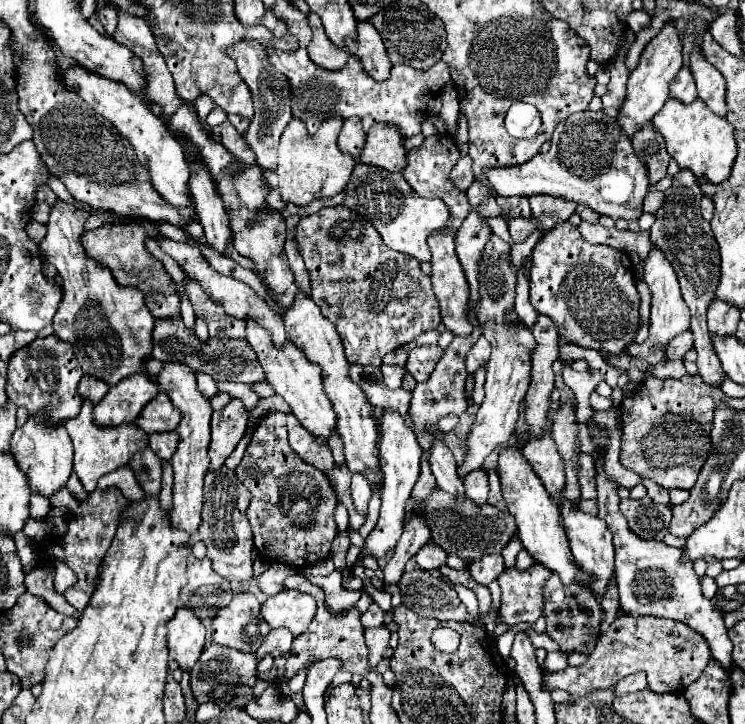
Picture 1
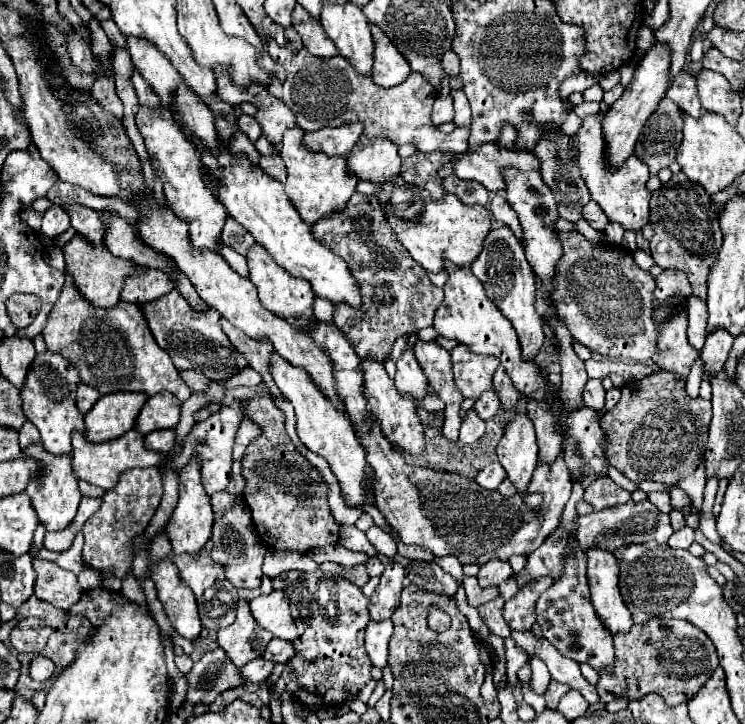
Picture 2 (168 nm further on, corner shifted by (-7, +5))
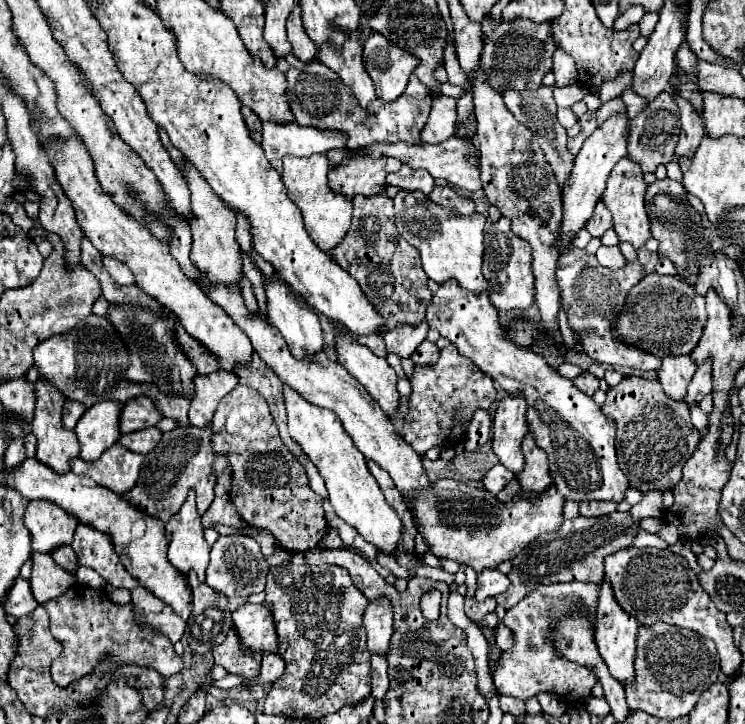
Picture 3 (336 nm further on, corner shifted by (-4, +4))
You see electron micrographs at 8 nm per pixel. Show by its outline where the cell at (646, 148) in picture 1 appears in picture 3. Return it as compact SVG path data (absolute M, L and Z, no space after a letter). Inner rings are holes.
M662 91L656 101L648 105L632 123L628 137L628 159L640 165L644 173L654 173L658 165L666 165L674 157L676 141L680 135L680 109L672 99L670 91Z

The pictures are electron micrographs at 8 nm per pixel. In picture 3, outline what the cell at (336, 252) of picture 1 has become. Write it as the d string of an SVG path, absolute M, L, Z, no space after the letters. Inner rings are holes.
M378 193L376 197L354 197L352 225L344 241L330 253L332 259L362 285L364 295L384 317L386 329L394 329L398 323L418 325L432 299L418 249L400 237L394 219L394 205L386 193Z

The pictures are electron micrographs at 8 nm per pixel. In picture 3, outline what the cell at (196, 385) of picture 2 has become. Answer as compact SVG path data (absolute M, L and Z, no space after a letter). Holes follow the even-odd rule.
M214 371L210 375L198 375L194 385L196 397L190 403L190 423L206 427L212 421L220 399L238 385L238 377L228 371Z

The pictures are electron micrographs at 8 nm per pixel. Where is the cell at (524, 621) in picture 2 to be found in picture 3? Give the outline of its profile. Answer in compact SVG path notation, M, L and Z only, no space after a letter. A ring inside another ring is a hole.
M554 583L554 585L540 585L528 597L524 597L518 605L506 611L504 625L514 633L512 649L502 653L498 669L494 673L494 685L498 693L512 695L518 699L530 699L538 693L554 693L560 697L568 697L568 703L584 703L592 695L592 687L598 683L598 677L584 665L572 663L562 657L552 639L554 621L560 619L564 613L570 613L572 607L580 605L588 611L588 621L596 623L596 597L598 585L584 585L584 583Z

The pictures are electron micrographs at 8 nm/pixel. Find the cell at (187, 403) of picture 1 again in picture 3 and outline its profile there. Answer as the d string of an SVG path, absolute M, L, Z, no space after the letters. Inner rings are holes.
M194 493L188 495L180 513L166 523L168 559L180 573L196 571L198 581L204 583L210 547L204 539L200 515L196 513Z

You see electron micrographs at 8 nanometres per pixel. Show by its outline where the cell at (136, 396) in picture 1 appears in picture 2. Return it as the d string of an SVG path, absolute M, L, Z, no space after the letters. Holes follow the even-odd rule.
M113 392L101 396L85 414L87 440L105 442L131 430L147 398L149 396L141 392Z

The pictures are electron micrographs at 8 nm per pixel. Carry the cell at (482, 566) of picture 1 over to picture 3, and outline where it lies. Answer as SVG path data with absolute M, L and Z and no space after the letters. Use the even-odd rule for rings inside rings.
M486 569L484 573L478 575L478 585L476 585L476 601L484 601L488 597L494 597L498 593L504 593L508 589L510 581L504 573L500 573L498 569Z

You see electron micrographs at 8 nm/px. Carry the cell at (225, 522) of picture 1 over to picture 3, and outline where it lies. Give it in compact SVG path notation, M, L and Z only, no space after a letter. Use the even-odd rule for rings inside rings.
M220 537L212 545L210 553L210 565L206 569L206 583L216 591L226 595L228 599L232 597L248 597L252 593L264 591L266 585L266 575L268 575L268 563L264 555L260 553L260 545L252 537Z

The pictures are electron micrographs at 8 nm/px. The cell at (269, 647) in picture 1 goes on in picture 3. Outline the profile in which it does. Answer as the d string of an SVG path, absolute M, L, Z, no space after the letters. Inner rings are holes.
M264 653L262 655L262 673L260 673L260 683L272 685L280 675L284 673L284 661L276 653Z

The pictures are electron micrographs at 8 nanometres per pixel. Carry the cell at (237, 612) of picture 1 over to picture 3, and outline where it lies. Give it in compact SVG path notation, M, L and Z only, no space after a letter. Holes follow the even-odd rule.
M230 629L226 641L212 649L214 663L222 665L228 673L242 675L246 679L256 679L260 675L260 657L262 655L246 655L240 647L240 639L236 639L236 631Z

